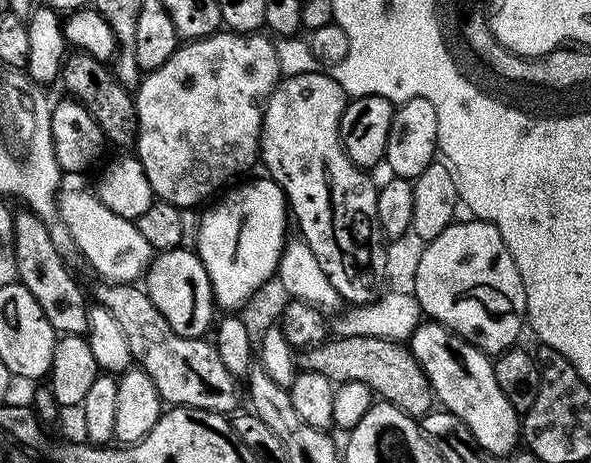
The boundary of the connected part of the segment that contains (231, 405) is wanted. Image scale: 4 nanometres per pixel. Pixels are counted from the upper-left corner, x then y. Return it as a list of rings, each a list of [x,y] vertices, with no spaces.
[[[101,285],[96,302],[106,307],[115,321],[119,321],[119,329],[123,329],[123,337],[127,337],[127,345],[136,366],[148,373],[151,381],[155,381],[166,404],[222,413],[238,410],[238,380],[227,369],[227,365],[223,365],[216,346],[205,337],[188,339],[175,333],[175,329],[171,329],[171,325],[163,321],[163,313],[155,309],[155,305],[140,286]]]

